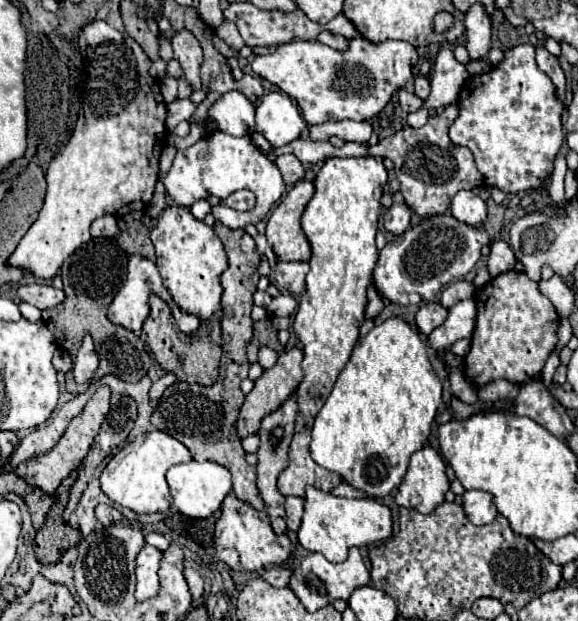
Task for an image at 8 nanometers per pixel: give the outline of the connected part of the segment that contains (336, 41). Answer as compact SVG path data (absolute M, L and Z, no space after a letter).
M321 31L319 33L319 43L325 43L325 45L329 45L333 49L347 49L347 39L339 37L339 35L331 33L331 31Z

